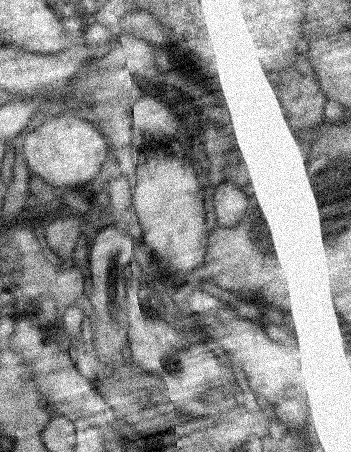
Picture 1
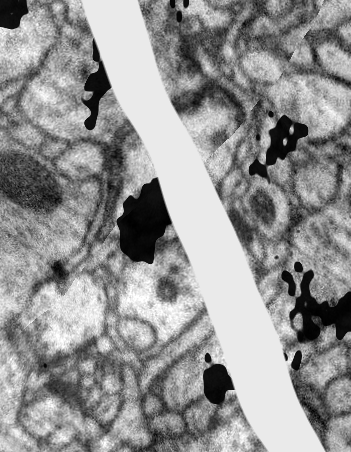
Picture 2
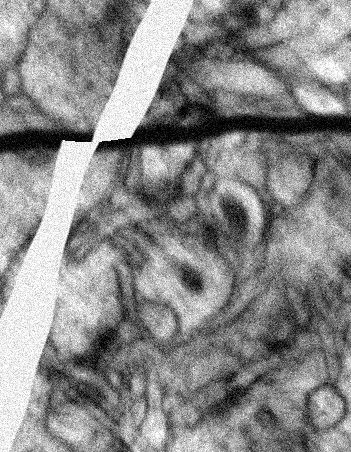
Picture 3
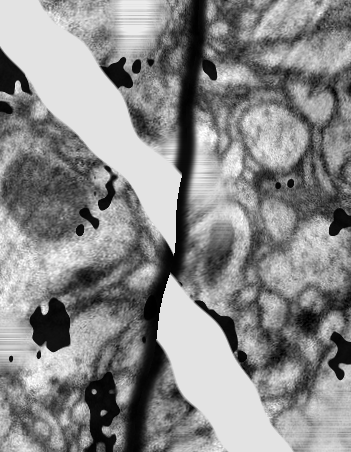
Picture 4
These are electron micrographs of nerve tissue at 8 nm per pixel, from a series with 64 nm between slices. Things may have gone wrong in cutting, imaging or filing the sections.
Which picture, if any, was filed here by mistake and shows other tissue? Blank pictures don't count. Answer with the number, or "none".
none

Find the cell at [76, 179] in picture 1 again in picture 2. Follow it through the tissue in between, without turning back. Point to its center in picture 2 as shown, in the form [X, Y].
[308, 105]

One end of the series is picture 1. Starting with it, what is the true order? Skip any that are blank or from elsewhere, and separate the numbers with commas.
1, 4, 3, 2

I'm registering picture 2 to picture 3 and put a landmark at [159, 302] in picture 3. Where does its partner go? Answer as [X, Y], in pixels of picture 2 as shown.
[137, 320]

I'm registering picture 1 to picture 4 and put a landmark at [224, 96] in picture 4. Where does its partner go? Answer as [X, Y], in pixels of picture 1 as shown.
[112, 107]

